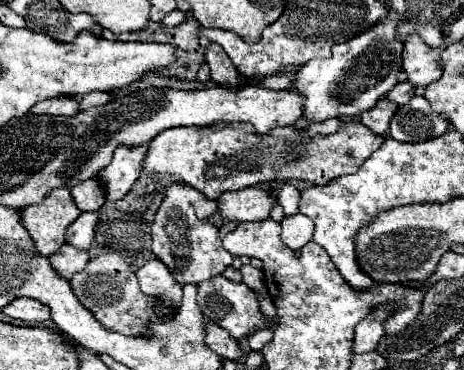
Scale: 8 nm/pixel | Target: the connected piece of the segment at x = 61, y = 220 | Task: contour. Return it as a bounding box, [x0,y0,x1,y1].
[22,187,78,257]

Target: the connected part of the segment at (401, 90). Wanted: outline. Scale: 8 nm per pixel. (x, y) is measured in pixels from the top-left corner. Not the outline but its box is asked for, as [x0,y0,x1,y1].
[386,81,414,105]

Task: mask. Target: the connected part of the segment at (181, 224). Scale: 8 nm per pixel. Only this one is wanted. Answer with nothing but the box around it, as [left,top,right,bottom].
[152,183,232,285]

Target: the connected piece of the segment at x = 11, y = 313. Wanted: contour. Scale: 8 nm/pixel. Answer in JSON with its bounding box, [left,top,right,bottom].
[2,297,50,323]

